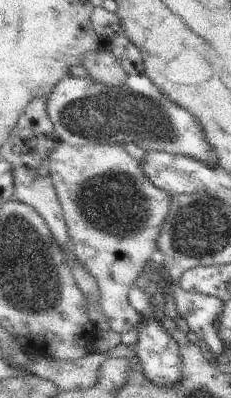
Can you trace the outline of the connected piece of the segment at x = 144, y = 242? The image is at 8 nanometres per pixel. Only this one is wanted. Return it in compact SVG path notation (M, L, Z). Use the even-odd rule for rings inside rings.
M61 142L52 153L52 174L60 203L68 218L75 254L98 281L103 296L109 323L113 330L129 333L139 329L144 321L139 310L129 303L131 291L137 287L137 281L143 277L145 267L154 265L161 256L160 239L175 199L168 191L161 189L148 175L144 165L122 146L96 143L89 146L77 146L71 142Z

